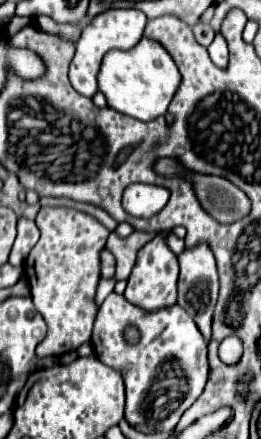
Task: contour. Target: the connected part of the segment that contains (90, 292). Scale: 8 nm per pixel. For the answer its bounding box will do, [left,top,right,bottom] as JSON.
[24,207,108,359]

